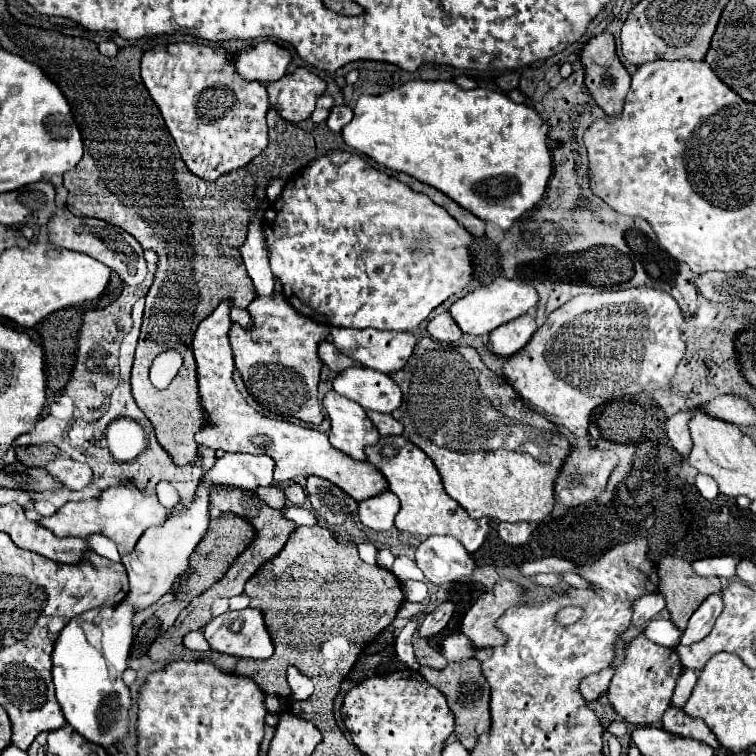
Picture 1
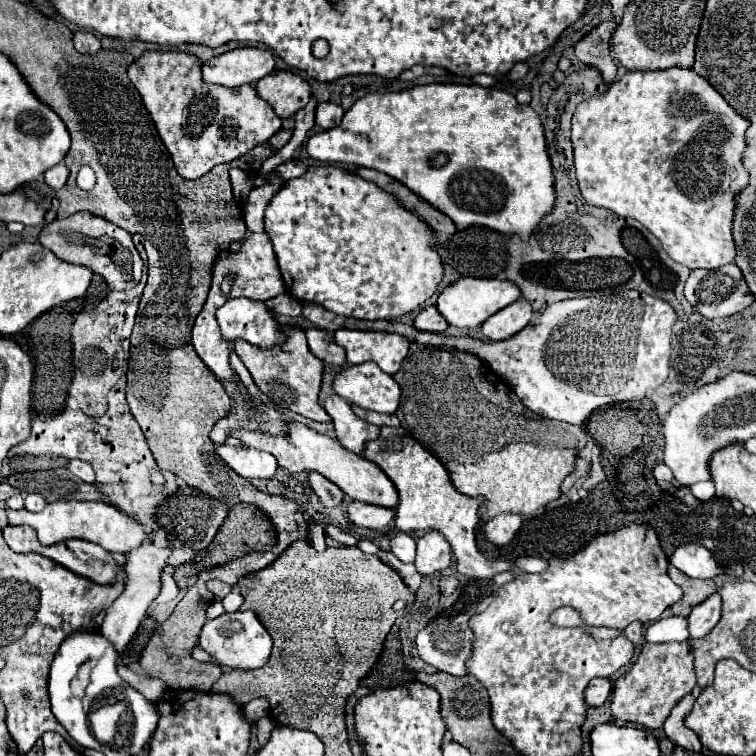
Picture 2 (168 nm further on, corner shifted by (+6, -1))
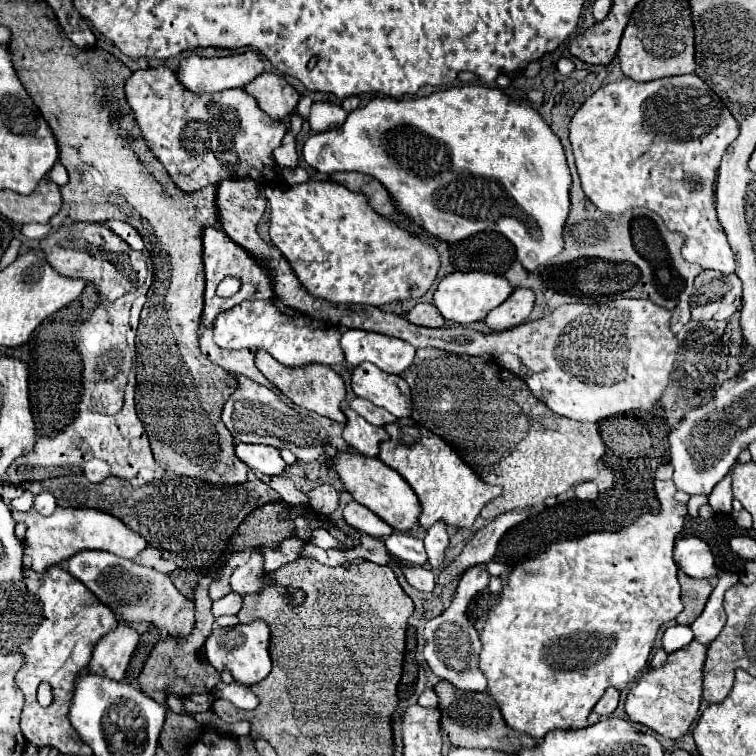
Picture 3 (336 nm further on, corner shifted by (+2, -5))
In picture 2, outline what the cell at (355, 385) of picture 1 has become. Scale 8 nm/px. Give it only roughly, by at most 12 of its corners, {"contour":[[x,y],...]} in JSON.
{"contour":[[374,363],[348,365],[336,395],[376,413],[394,413],[398,383]]}

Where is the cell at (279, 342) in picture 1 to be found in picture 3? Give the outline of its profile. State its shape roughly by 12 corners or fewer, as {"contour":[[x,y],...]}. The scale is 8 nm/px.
{"contour":[[266,351],[256,365],[296,405],[346,423],[342,377],[312,363],[286,367]]}

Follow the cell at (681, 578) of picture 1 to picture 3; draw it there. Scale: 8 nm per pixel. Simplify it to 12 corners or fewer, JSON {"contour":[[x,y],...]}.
{"contour":[[678,571],[684,611],[678,625],[692,625],[702,613],[712,585]]}

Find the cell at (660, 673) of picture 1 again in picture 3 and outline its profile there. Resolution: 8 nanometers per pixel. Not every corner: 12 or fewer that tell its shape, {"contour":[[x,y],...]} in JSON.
{"contour":[[698,641],[646,671],[626,713],[664,739],[698,717],[706,647]]}

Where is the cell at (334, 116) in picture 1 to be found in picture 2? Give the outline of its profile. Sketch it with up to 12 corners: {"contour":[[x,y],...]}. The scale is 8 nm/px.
{"contour":[[336,103],[316,107],[316,125],[332,129],[342,123],[344,109]]}

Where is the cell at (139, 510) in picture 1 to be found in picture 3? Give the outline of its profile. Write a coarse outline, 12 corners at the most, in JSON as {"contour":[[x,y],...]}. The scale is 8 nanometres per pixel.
{"contour":[[98,509],[12,511],[28,525],[30,569],[86,549],[134,559],[144,537]]}

